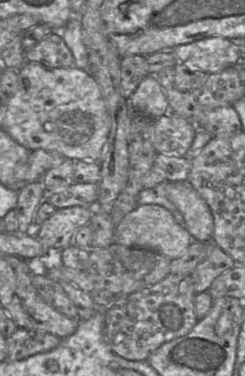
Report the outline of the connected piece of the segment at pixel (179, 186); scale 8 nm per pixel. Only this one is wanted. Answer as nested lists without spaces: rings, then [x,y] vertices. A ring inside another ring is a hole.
[[[187,181],[164,182],[165,196],[183,215],[186,229],[193,240],[211,242],[214,219],[210,207]]]

